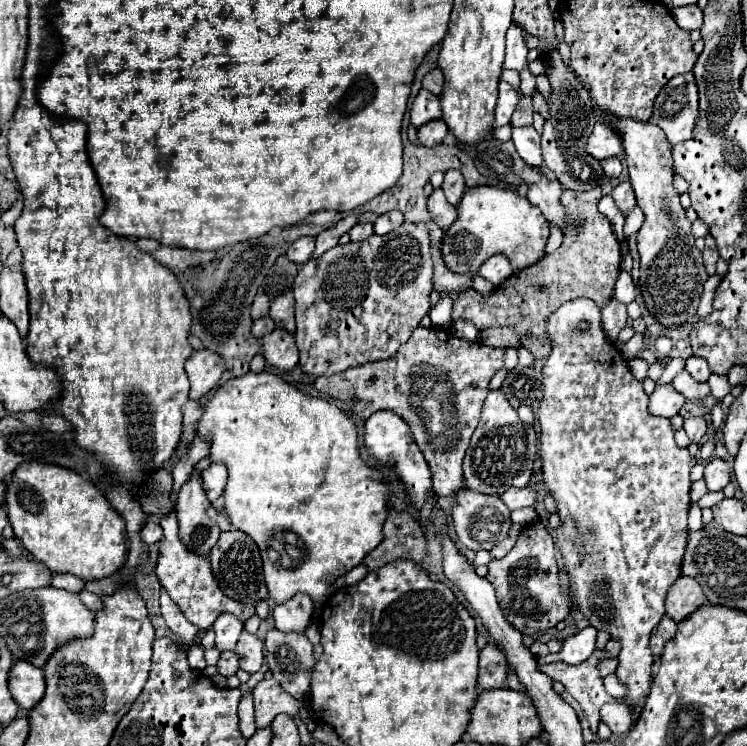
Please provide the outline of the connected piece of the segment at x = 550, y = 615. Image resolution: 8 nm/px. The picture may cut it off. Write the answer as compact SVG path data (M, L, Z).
M542 523L524 525L514 549L506 557L494 559L488 565L486 579L498 585L498 601L502 613L510 625L520 629L522 635L536 635L554 627L558 621L564 621L574 607L574 597L570 593L564 593L558 585L554 539Z

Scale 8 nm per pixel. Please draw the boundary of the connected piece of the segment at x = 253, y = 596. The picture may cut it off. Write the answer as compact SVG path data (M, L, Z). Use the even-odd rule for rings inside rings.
M236 529L222 531L220 539L218 539L216 547L212 547L208 559L212 563L212 571L214 571L214 577L220 585L220 589L230 599L254 605L254 603L268 597L266 585L264 585L264 575L262 575L262 559L260 559L258 545L246 533L236 531Z

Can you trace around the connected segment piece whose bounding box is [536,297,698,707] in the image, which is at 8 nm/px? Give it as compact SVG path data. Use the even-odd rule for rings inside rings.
M572 299L564 303L556 313L552 313L548 325L546 325L548 341L550 341L550 355L546 359L546 365L542 367L542 385L544 385L544 397L540 401L540 407L536 411L536 421L538 421L538 437L540 437L540 461L542 461L542 479L546 491L556 499L558 503L558 515L560 515L560 527L556 529L556 543L560 547L562 559L564 559L564 571L570 583L570 593L576 597L576 609L584 615L584 619L590 621L590 627L596 631L608 629L610 637L620 643L620 655L618 655L618 667L616 667L616 677L620 683L626 687L626 701L630 707L642 707L648 699L650 693L650 683L652 683L652 651L648 645L648 637L656 623L664 617L664 595L672 581L678 579L680 575L680 563L684 555L684 545L686 545L686 513L690 507L690 471L698 463L696 457L688 453L688 447L678 447L674 441L674 429L670 425L670 419L666 417L654 417L648 413L648 401L650 397L642 389L642 381L638 381L630 369L628 363L624 361L622 353L618 347L608 339L608 335L602 329L600 321L600 307L594 301L588 299ZM580 321L588 321L590 329L582 331Z

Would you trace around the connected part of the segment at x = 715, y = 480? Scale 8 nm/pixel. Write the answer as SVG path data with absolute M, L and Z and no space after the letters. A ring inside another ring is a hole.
M724 459L708 461L706 469L704 469L704 481L708 485L708 491L722 491L730 483L728 461L724 461Z

